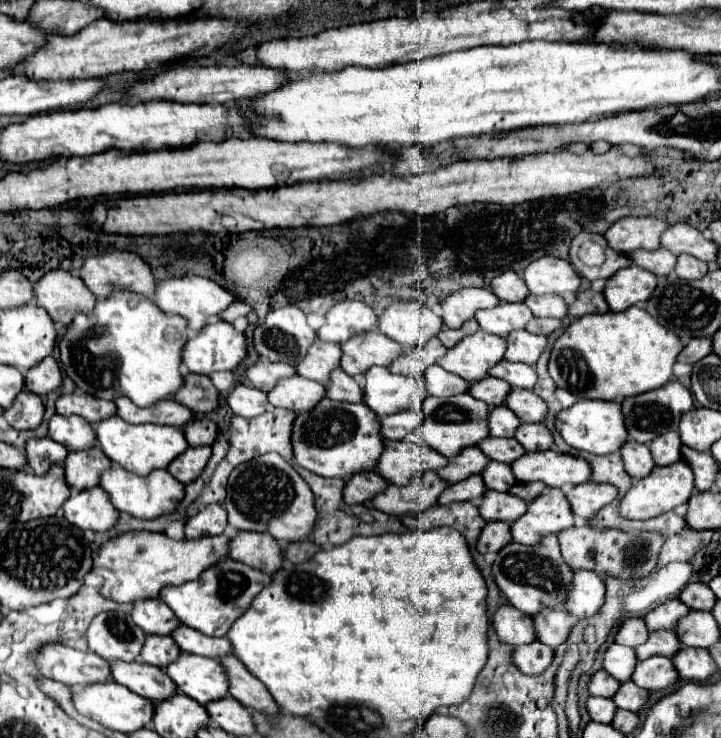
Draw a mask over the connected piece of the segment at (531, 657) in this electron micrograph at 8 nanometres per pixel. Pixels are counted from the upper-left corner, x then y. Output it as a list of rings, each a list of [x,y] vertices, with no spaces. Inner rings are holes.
[[[539,640],[513,648],[513,664],[529,676],[541,674],[541,670],[545,670],[551,664],[551,660],[553,660],[553,650],[541,644]]]

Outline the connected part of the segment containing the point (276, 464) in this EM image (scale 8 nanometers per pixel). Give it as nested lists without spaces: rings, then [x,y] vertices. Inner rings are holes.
[[[277,452],[257,456],[253,462],[245,462],[233,470],[223,508],[229,514],[229,524],[237,530],[267,532],[283,544],[307,538],[317,518],[313,492],[307,482]]]

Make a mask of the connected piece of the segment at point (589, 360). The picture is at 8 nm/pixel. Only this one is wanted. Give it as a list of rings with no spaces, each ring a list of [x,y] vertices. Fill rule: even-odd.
[[[631,306],[625,312],[585,314],[581,318],[575,318],[553,344],[551,356],[549,356],[549,376],[559,388],[579,398],[623,400],[625,396],[659,388],[669,378],[673,378],[671,368],[681,348],[683,348],[681,340],[669,334],[669,330],[665,330],[663,326],[657,326],[657,322],[653,322],[653,316],[649,316],[641,306]]]

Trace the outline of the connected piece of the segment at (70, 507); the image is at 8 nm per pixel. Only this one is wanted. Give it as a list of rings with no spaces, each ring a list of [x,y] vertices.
[[[95,486],[91,490],[71,492],[71,496],[63,502],[65,518],[81,528],[81,530],[109,530],[117,518],[119,512],[109,502],[109,496],[101,486]]]

